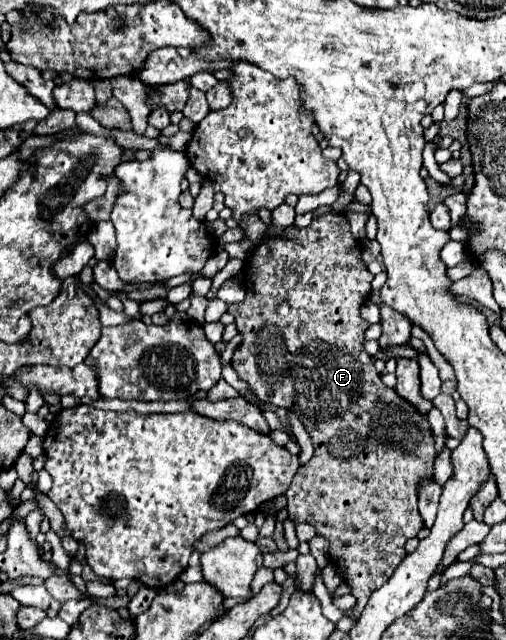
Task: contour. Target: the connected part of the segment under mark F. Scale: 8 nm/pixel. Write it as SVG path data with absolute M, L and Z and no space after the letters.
M342 213L322 215L304 229L290 227L284 239L264 239L256 245L256 249L250 253L250 257L244 263L244 273L246 273L246 279L248 279L248 293L246 293L242 303L228 305L228 313L232 313L236 317L236 327L244 335L244 341L240 343L240 347L234 351L234 357L232 357L232 365L238 373L238 377L248 383L248 387L252 389L252 393L260 401L270 401L272 405L292 409L292 413L302 421L302 425L306 427L306 431L312 439L314 455L308 461L308 465L302 465L296 471L296 477L292 479L292 485L286 491L286 499L288 499L286 509L288 509L288 515L290 515L294 525L302 523L302 521L312 523L316 527L318 535L322 535L330 541L330 559L334 559L332 563L342 569L344 581L350 585L352 595L358 601L356 607L352 611L344 613L344 615L354 615L354 617L360 617L360 613L362 613L364 605L368 603L370 595L380 585L384 585L384 581L388 581L388 577L394 573L394 569L402 563L402 559L406 557L404 543L410 537L416 537L416 533L424 527L424 521L418 513L418 487L424 481L432 481L432 477L434 477L434 459L436 459L434 433L432 433L432 427L428 423L428 417L418 413L418 409L410 401L406 401L402 397L386 397L384 395L384 391L388 391L388 389L382 383L380 373L374 367L374 359L364 351L364 331L368 329L368 323L360 317L360 307L370 297L372 273L366 269L360 255L362 255L360 243L352 237L348 219Z

